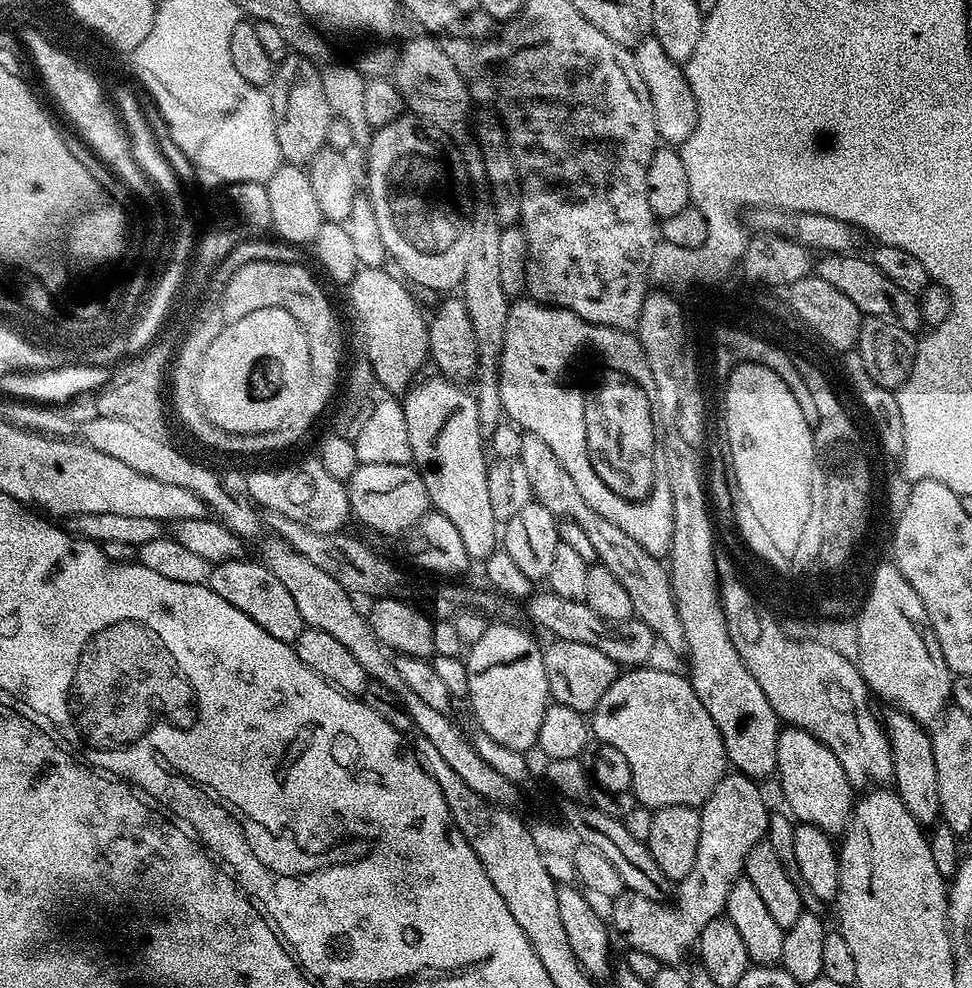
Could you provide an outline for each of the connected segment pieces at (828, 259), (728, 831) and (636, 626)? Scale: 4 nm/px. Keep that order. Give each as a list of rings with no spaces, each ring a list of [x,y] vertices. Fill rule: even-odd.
[[[824,254],[815,261],[814,272],[822,278],[822,282],[830,282],[830,286],[838,286],[838,290],[842,290],[842,294],[846,294],[846,298],[850,298],[850,302],[854,302],[854,306],[858,306],[858,310],[864,316],[883,316],[896,317],[898,322],[906,329],[907,332],[915,333],[916,327],[921,327],[920,305],[917,297],[910,292],[904,292],[898,286],[894,286],[894,282],[890,282],[886,278],[886,274],[882,274],[882,270],[878,270],[878,266],[872,263],[871,259],[864,260],[857,254]]]
[[[732,770],[721,778],[718,786],[714,786],[710,798],[706,798],[706,802],[699,809],[698,854],[690,874],[686,874],[686,878],[679,881],[677,888],[680,889],[676,892],[676,904],[664,904],[668,902],[661,902],[651,896],[643,896],[637,892],[627,890],[611,901],[611,927],[614,932],[614,927],[616,927],[617,934],[625,940],[625,945],[628,948],[643,950],[645,954],[651,954],[653,958],[660,960],[661,965],[679,965],[681,963],[679,960],[687,954],[688,948],[690,952],[696,941],[700,939],[702,926],[706,926],[706,922],[717,919],[724,912],[726,898],[730,898],[730,890],[734,887],[737,880],[741,879],[744,863],[746,862],[746,854],[750,854],[750,850],[754,850],[754,846],[761,843],[768,834],[770,808],[769,805],[764,805],[764,796],[760,793],[760,788],[756,784],[759,783],[753,777],[745,776],[742,772]]]
[[[547,590],[537,591],[527,601],[526,616],[534,620],[540,627],[549,632],[549,637],[566,642],[583,642],[585,646],[594,646],[594,650],[602,650],[606,658],[610,658],[618,666],[644,666],[649,663],[652,651],[658,648],[656,635],[642,621],[604,620],[583,600],[562,598]]]

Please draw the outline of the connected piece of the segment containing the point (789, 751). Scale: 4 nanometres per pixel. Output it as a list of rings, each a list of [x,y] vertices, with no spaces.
[[[785,727],[780,733],[776,747],[775,775],[780,776],[780,792],[788,803],[787,811],[799,823],[818,826],[833,838],[839,837],[847,829],[854,811],[854,789],[846,778],[846,770],[842,770],[842,762],[838,762],[838,758],[834,758],[834,754],[830,754],[830,750],[822,746],[818,738],[801,728]]]

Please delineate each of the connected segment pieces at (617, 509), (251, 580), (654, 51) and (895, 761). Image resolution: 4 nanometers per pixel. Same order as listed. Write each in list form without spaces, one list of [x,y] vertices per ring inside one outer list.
[[[520,298],[511,305],[506,322],[500,380],[503,415],[517,428],[542,438],[542,442],[546,442],[546,446],[550,446],[550,450],[558,454],[558,462],[566,466],[566,471],[570,478],[574,478],[578,491],[582,498],[586,498],[590,510],[598,510],[598,514],[602,514],[606,522],[614,522],[614,526],[620,527],[625,534],[630,534],[630,538],[634,538],[634,542],[638,542],[638,546],[642,546],[642,550],[646,550],[651,556],[667,557],[672,551],[672,531],[676,528],[676,502],[672,498],[670,474],[666,474],[666,458],[661,454],[662,444],[658,439],[658,420],[654,415],[654,378],[639,339],[632,332],[623,332],[621,328],[607,328],[601,324],[586,322],[565,308],[554,308],[528,298]]]
[[[247,558],[224,560],[213,567],[207,585],[214,590],[214,594],[218,594],[218,598],[226,598],[230,606],[254,618],[254,622],[258,622],[258,626],[262,626],[270,638],[295,642],[303,634],[306,625],[294,598],[263,562],[255,562]]]
[[[649,35],[636,47],[631,49],[634,66],[638,66],[638,74],[642,82],[646,82],[646,90],[650,90],[650,106],[654,106],[654,126],[656,135],[665,145],[679,146],[694,134],[698,126],[698,102],[694,102],[694,90],[690,90],[690,82],[684,73],[684,65],[674,62],[666,50]]]
[[[892,710],[882,723],[892,747],[892,780],[894,791],[906,810],[921,826],[932,826],[941,819],[938,800],[938,772],[935,770],[932,736],[924,733],[921,721],[913,719],[905,712]]]

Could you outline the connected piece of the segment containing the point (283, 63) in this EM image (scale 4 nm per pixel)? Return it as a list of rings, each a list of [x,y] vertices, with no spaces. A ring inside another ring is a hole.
[[[289,54],[275,65],[270,85],[274,135],[278,138],[280,159],[285,164],[307,166],[326,146],[326,133],[333,120],[332,107],[322,91],[318,65],[305,56]]]

